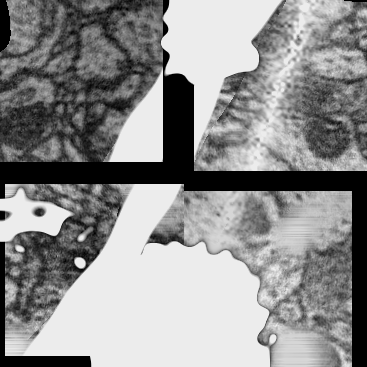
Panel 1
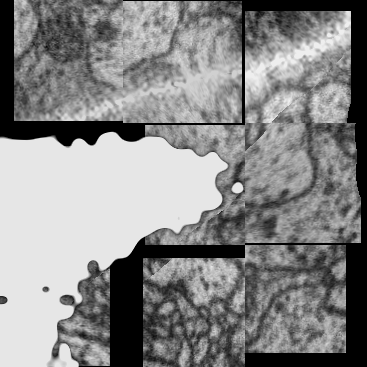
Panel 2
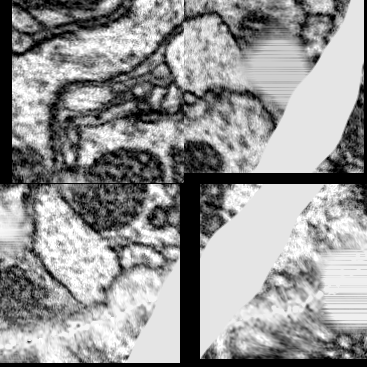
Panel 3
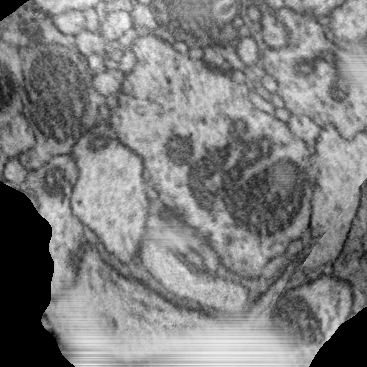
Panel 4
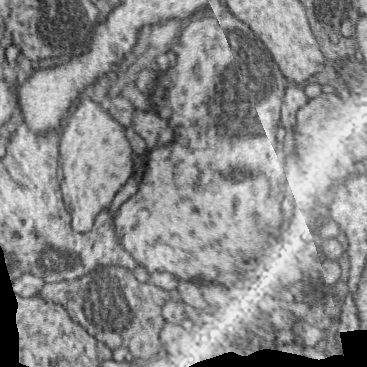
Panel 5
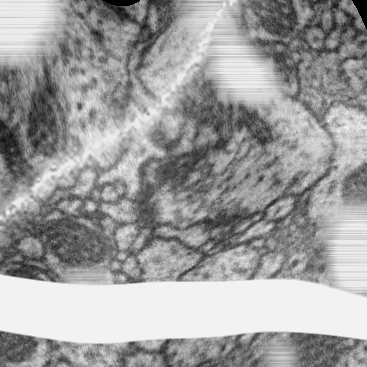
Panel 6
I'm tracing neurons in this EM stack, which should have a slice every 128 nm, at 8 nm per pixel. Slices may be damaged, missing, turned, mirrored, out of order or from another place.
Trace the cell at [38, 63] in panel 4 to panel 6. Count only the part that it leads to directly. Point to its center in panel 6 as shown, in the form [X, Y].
[11, 67]

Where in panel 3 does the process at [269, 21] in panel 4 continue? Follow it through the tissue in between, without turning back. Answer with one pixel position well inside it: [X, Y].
[253, 344]

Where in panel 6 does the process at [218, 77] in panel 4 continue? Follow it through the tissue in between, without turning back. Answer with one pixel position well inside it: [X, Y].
[233, 182]

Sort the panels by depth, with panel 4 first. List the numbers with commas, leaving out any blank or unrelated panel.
4, 3, 5, 2, 1, 6

